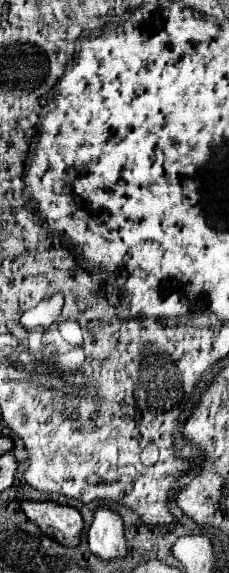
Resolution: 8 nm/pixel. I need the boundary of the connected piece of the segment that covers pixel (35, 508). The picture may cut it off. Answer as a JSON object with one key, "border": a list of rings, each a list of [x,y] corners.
{"border":[[[22,500],[20,502],[24,514],[38,524],[38,528],[58,540],[64,546],[78,546],[78,538],[84,526],[84,520],[80,512],[72,506],[64,506],[58,502],[32,502],[32,500]]]}

